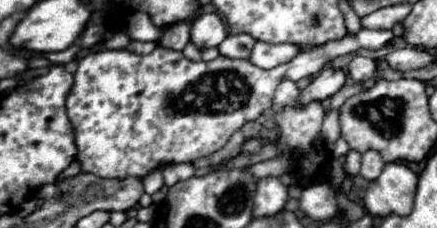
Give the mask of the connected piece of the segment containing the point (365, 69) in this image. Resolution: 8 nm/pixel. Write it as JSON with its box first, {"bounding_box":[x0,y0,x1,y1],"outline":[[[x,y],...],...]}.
{"bounding_box":[349,57,377,83],"outline":[[[355,57],[349,63],[349,75],[355,83],[367,83],[367,81],[375,79],[375,69],[377,69],[377,65],[369,57]]]}

